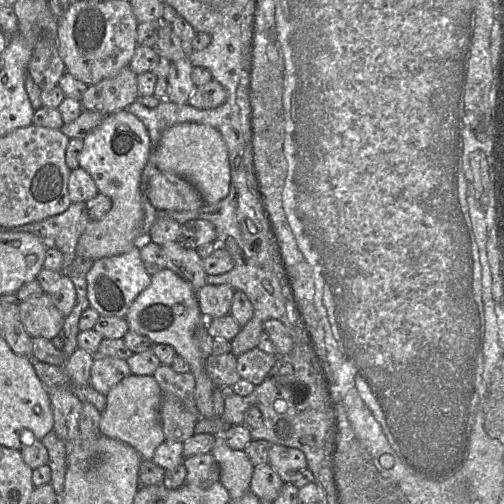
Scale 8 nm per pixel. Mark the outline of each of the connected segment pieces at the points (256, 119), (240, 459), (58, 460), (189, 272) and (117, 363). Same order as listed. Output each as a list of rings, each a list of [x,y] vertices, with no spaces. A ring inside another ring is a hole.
[[[254,34],[250,77],[251,127],[253,136],[254,169],[258,188],[265,197],[271,218],[276,227],[285,263],[299,249],[286,218],[282,191],[288,175],[288,163],[284,154],[285,115],[283,107],[285,65],[281,44],[277,38]]]
[[[216,437],[211,452],[220,466],[220,481],[228,490],[231,499],[248,493],[255,467],[245,451],[232,449],[222,437]]]
[[[54,430],[41,439],[48,451],[49,461],[47,465],[51,469],[51,481],[56,495],[61,496],[64,491],[65,475],[68,469],[66,444],[57,436]]]
[[[168,242],[162,245],[166,268],[172,270],[187,281],[193,290],[198,291],[206,285],[206,272],[203,259],[195,249],[188,249],[178,242]]]
[[[95,355],[91,367],[90,385],[107,395],[119,382],[131,374],[127,361],[103,355]]]

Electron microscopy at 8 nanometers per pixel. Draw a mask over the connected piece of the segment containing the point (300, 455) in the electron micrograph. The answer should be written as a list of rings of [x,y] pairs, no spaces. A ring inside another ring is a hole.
[[[279,444],[270,446],[268,463],[284,483],[293,483],[295,476],[308,468],[306,456],[301,450]]]

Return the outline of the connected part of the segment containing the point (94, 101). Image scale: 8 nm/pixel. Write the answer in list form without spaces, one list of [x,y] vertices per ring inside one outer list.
[[[125,67],[113,77],[90,85],[81,98],[83,110],[109,115],[126,109],[138,97],[137,75]]]

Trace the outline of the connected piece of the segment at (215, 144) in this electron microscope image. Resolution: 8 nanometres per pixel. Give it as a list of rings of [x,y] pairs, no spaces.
[[[182,123],[166,129],[155,148],[155,165],[160,171],[182,177],[192,184],[200,193],[205,205],[216,204],[229,194],[231,173],[227,147],[220,133],[211,126]]]

